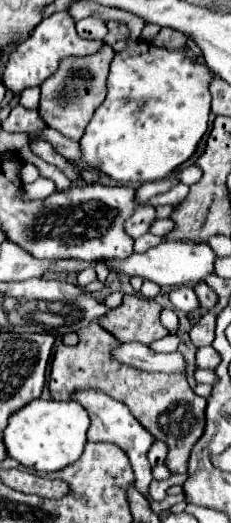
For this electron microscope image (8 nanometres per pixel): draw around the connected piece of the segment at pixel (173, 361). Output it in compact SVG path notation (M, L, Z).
M128 342L128 344L120 344L114 350L114 356L118 362L130 364L134 368L140 370L152 370L152 372L178 372L184 374L186 372L186 360L182 354L172 352L172 354L158 354L154 350L150 350L144 344L138 342Z

